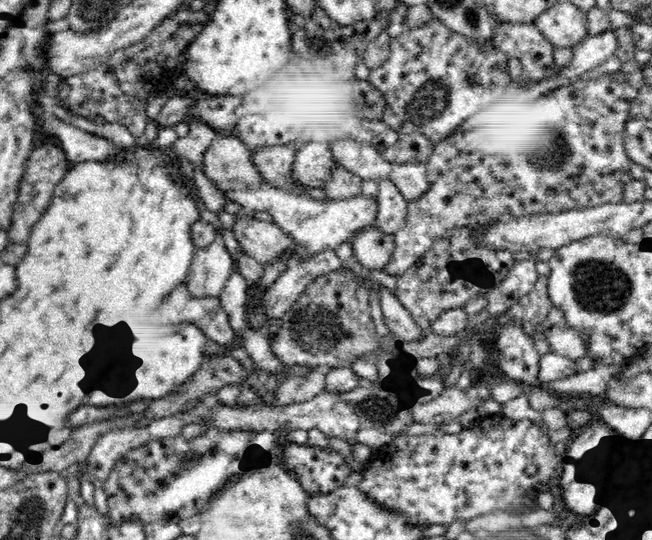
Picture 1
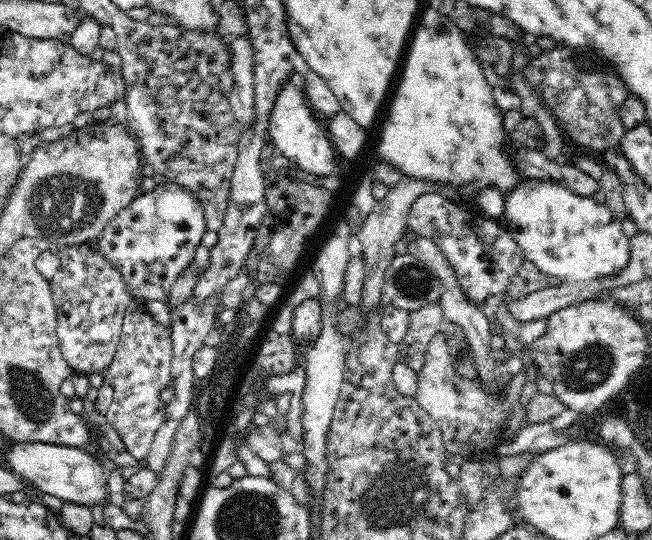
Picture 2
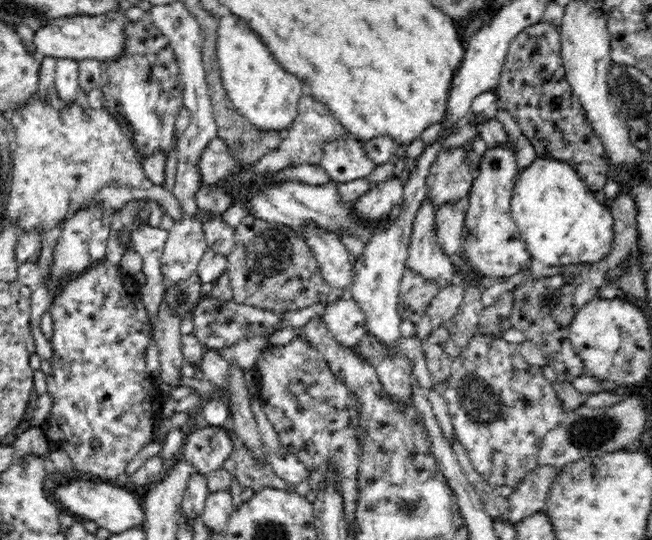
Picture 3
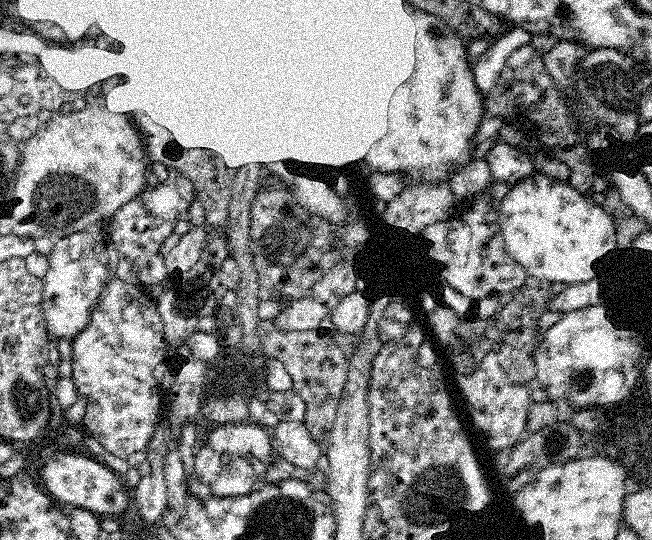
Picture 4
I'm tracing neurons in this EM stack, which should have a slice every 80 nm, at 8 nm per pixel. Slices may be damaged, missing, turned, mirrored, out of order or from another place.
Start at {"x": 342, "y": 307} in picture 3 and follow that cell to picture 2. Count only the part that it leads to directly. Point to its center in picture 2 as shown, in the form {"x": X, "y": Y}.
{"x": 306, "y": 323}

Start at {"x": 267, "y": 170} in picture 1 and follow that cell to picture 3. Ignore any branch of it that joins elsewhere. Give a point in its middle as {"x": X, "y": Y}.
{"x": 451, "y": 217}

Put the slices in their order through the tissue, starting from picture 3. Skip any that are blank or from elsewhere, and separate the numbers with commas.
3, 1, 4, 2

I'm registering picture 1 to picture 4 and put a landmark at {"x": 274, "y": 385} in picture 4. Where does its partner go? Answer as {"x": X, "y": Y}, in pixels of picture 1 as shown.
{"x": 457, "y": 318}

